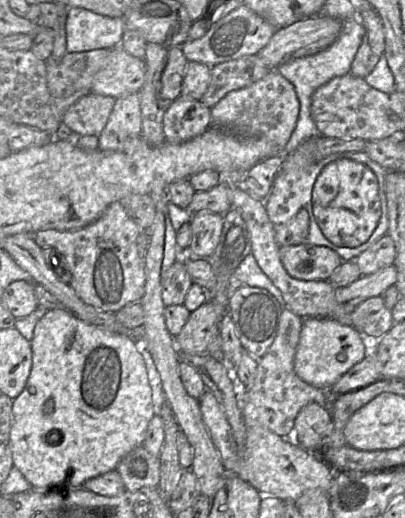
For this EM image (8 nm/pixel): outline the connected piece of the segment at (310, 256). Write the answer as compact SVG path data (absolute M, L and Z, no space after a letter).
M307 242L282 247L279 252L287 273L305 281L327 280L343 262L334 250Z

